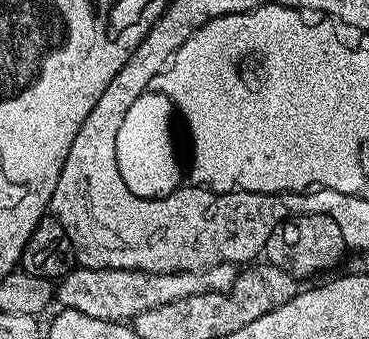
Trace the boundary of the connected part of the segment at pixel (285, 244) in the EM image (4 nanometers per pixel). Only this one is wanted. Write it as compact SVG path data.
M326 212L321 214L305 214L290 216L282 220L269 234L269 242L265 249L266 263L296 278L315 276L318 272L327 272L335 268L343 260L343 252L348 251L345 238L341 234L341 226L333 222Z

